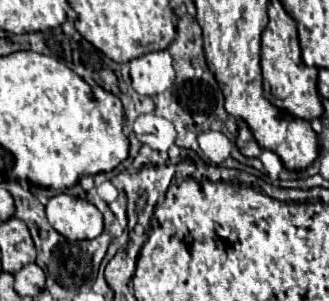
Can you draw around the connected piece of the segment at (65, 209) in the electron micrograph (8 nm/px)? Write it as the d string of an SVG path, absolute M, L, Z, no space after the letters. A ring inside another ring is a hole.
M65 192L54 195L46 205L48 223L66 239L94 239L104 231L102 213L84 199Z

